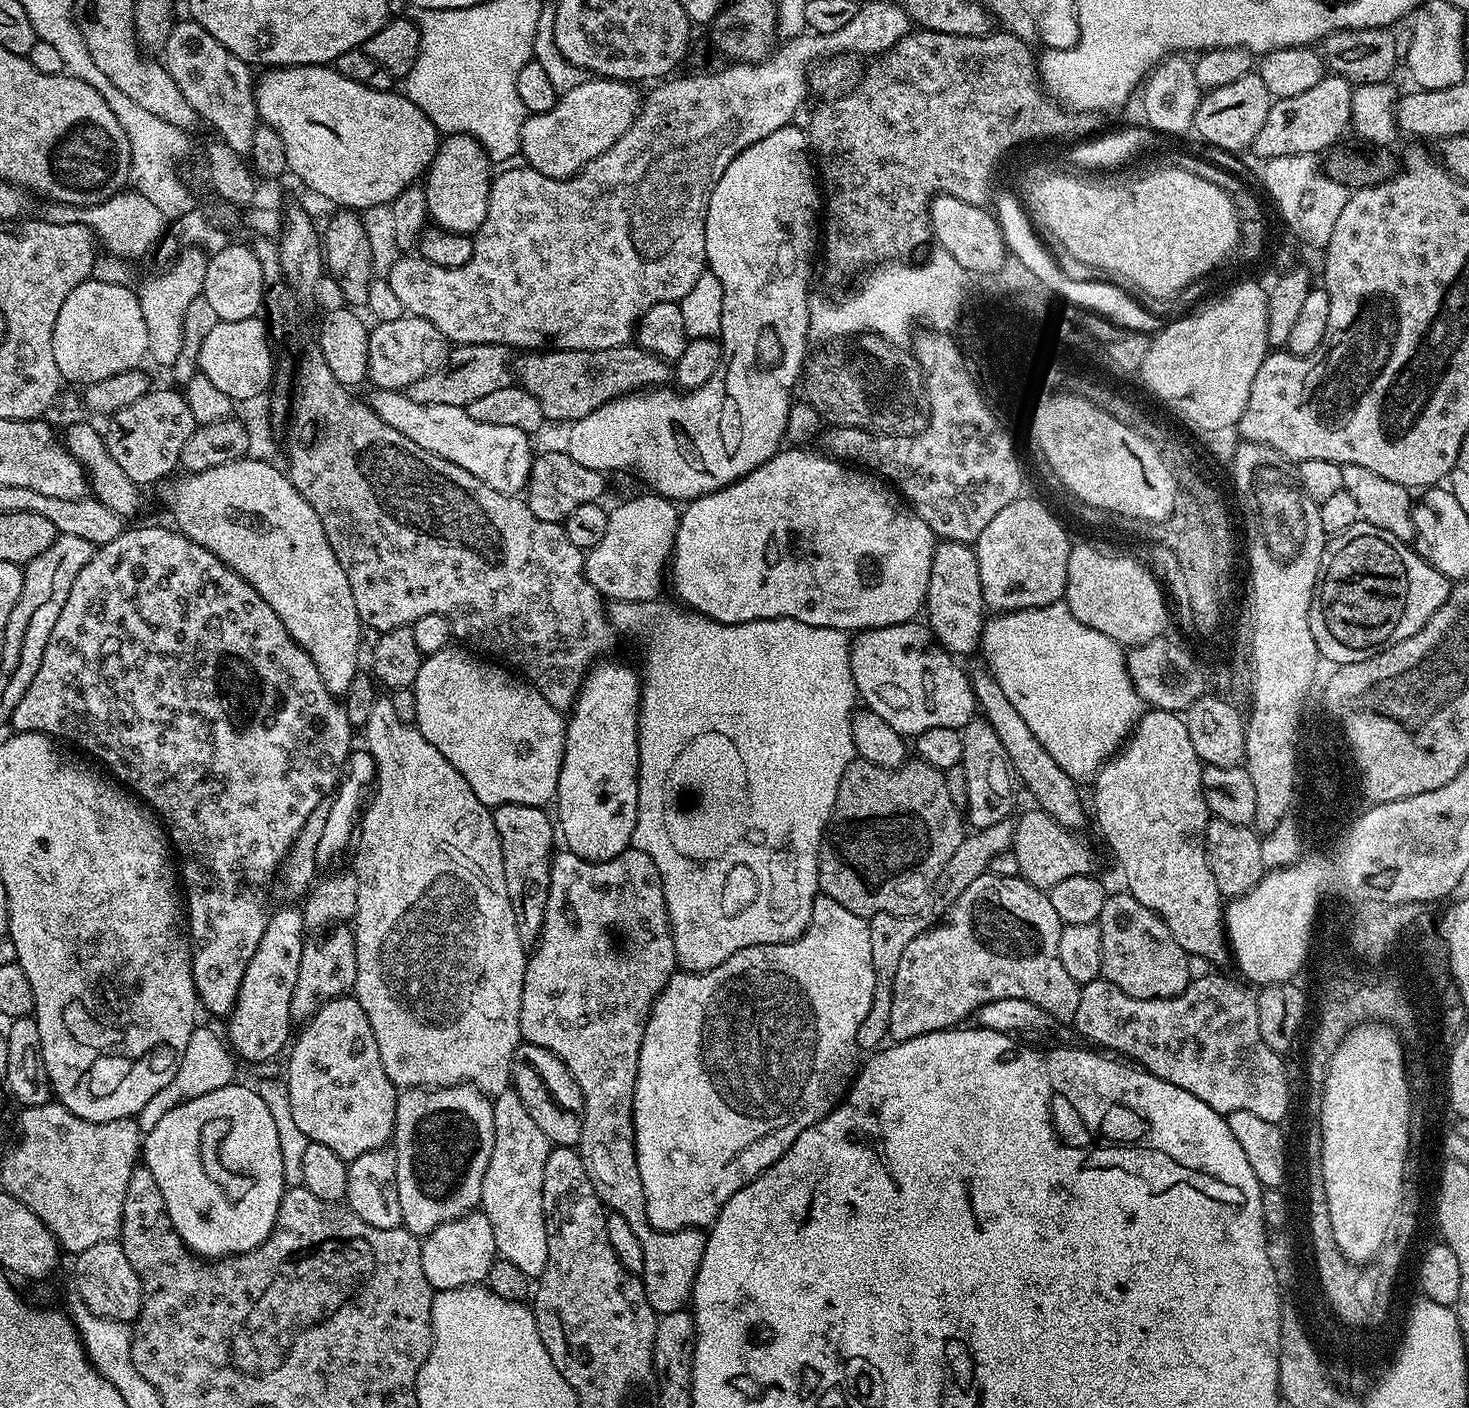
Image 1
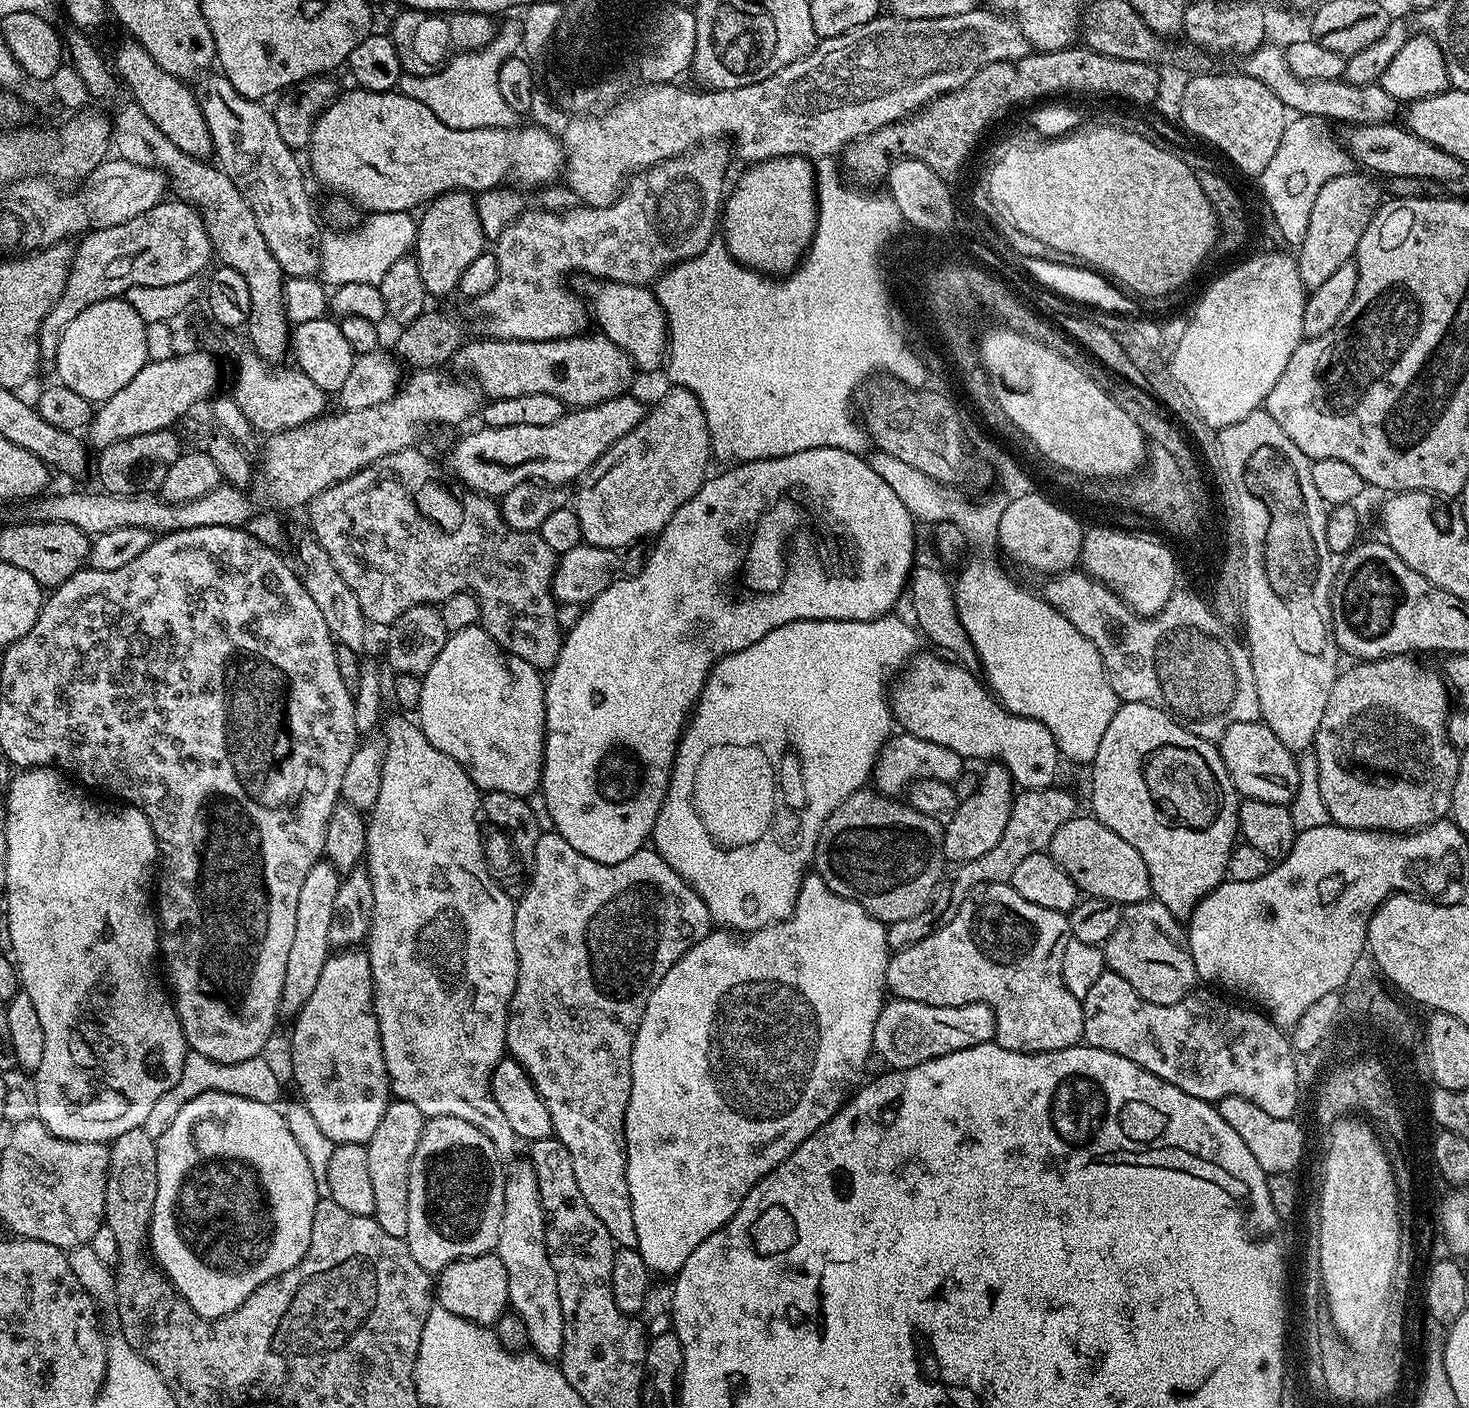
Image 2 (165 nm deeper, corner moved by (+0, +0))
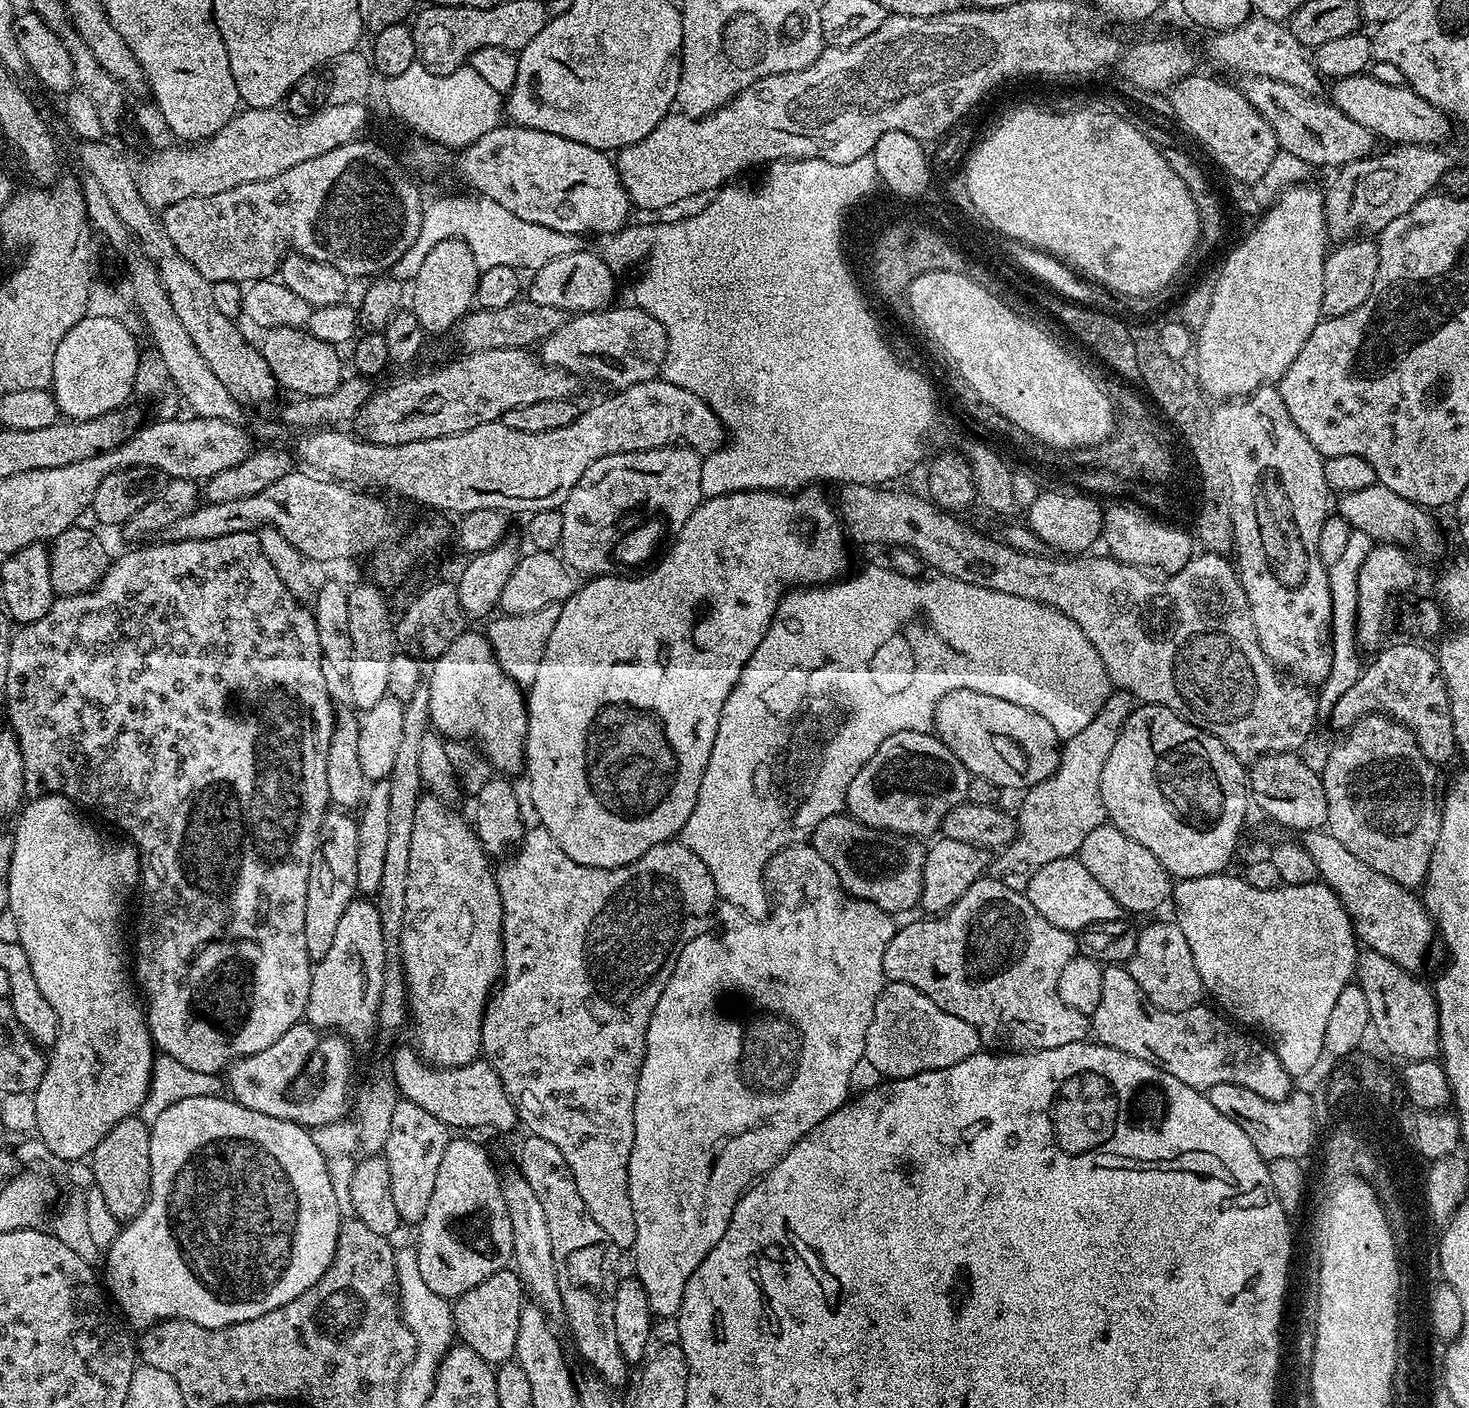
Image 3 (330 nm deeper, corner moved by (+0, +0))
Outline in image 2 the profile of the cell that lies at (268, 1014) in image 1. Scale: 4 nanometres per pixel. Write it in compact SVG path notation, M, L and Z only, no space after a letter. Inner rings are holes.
M322 858L306 874L306 882L302 882L302 891L298 893L298 922L294 930L294 943L290 946L290 962L286 964L286 982L284 983L284 999L280 1002L280 1011L285 1017L295 1017L302 1006L314 994L314 986L318 986L318 978L322 978L322 966L326 966L330 955L330 922L334 919L334 901L338 898L341 873Z

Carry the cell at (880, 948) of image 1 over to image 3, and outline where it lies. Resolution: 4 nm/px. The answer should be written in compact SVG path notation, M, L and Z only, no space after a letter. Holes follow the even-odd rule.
M1119 690L1113 691L1106 698L1102 710L1094 714L1094 722L1090 722L1090 726L1083 728L1080 733L1074 734L1074 738L1063 741L1060 749L1060 764L1056 767L1055 772L1023 793L1024 801L1020 804L1020 813L1015 813L1014 816L1016 839L1011 840L1009 844L1004 845L1002 850L995 853L990 864L991 879L1010 886L1010 890L1015 892L1024 892L1030 878L1034 878L1034 874L1042 870L1046 862L1076 856L1086 834L1090 834L1090 830L1098 830L1098 826L1105 823L1106 813L1100 789L1102 766L1106 758L1110 758L1110 750L1114 750L1114 742L1118 742L1118 734L1123 730L1126 718L1132 713L1133 707L1134 697L1131 694Z

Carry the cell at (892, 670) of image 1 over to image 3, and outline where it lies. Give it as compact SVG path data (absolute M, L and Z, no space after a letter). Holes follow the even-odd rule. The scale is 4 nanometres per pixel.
M954 690L941 698L936 703L934 732L958 758L958 762L966 766L969 774L986 778L986 782L994 782L1001 790L1030 789L1052 775L1060 764L1062 741L1054 726L1050 726L1042 714L1034 714L1034 710L1026 710L1026 706L1014 706L1014 702L1006 702L1006 698L978 694L976 690Z

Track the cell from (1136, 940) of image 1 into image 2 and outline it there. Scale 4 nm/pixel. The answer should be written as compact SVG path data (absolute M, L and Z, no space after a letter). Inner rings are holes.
M1149 898L1137 904L1123 905L1118 930L1110 934L1110 938L1102 947L1107 971L1126 978L1126 982L1130 982L1130 986L1134 986L1136 993L1146 1002L1173 1004L1186 998L1188 993L1197 987L1198 977L1192 951L1188 945L1185 925L1176 920L1174 914L1170 914L1170 910L1155 898Z

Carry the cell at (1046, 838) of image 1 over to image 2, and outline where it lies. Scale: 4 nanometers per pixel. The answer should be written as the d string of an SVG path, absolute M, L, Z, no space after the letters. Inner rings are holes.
M1077 814L1066 821L1048 843L1047 851L1058 862L1058 866L1070 874L1070 878L1085 897L1109 900L1112 904L1137 904L1152 896L1150 870L1142 862L1142 854L1118 838L1114 830L1107 828L1101 820L1091 814Z

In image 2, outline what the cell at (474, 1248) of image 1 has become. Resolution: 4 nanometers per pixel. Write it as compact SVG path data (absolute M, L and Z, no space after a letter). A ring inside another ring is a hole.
M489 1254L466 1258L446 1266L439 1272L438 1279L435 1281L434 1300L439 1307L450 1310L450 1314L454 1314L458 1318L466 1318L470 1322L485 1326L495 1325L499 1317L507 1313L510 1308L508 1302L508 1275L506 1274L506 1266L502 1266L502 1258L495 1254Z

